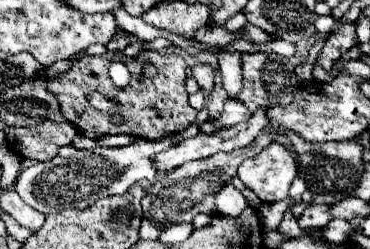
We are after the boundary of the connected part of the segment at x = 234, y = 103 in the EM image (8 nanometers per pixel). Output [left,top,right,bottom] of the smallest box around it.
[201,99,252,134]

